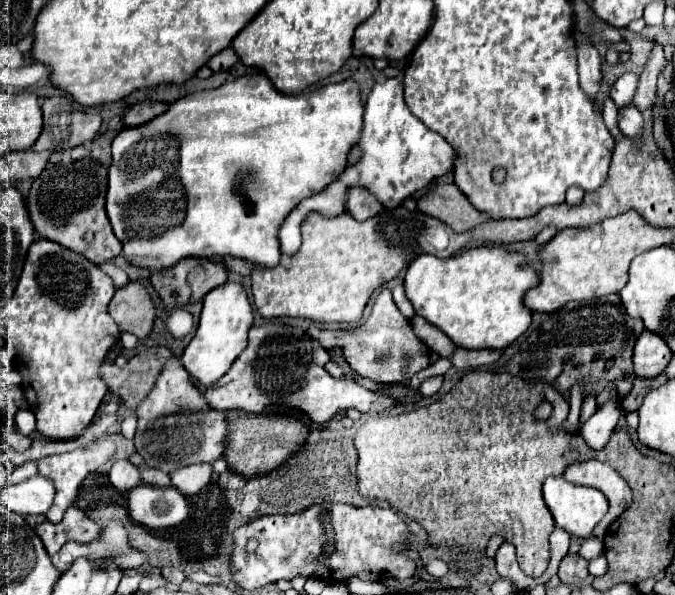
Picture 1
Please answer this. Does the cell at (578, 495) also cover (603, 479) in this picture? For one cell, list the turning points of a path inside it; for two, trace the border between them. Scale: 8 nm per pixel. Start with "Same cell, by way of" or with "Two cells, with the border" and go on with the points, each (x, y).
Two cells, with the border (563, 476), (565, 480), (573, 484), (598, 488), (607, 497), (609, 509), (603, 521), (599, 522), (599, 525), (594, 529), (594, 536)

